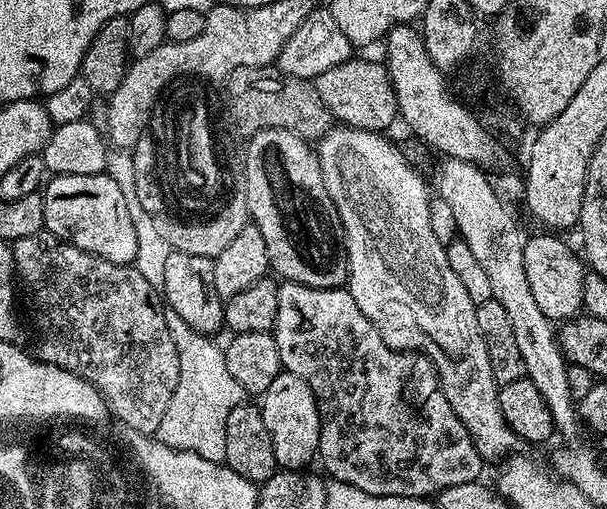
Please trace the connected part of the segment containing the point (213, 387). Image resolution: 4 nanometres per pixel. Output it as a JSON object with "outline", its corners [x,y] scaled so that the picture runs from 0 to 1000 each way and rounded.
{"outline":[[[277,607],[273,635],[280,642],[283,672],[293,697],[293,760],[287,760],[287,776],[280,776],[280,800],[273,800],[273,815],[267,815],[267,831],[260,831],[255,864],[265,866],[273,878],[287,878],[300,886],[313,886],[320,894],[333,894],[333,902],[346,902],[367,910],[372,902],[372,815],[386,807],[404,786],[402,762],[372,729],[372,705],[367,684],[354,678],[348,660],[320,650],[293,619],[293,611]]]}

